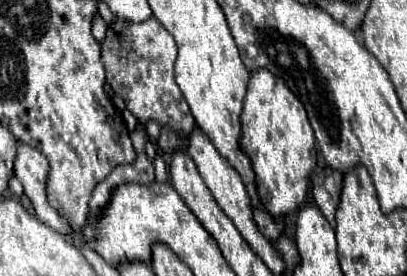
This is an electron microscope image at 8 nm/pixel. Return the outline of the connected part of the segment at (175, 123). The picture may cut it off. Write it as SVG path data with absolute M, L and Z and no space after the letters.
M151 17L143 23L125 23L117 19L117 23L111 23L101 43L101 57L107 71L107 83L113 87L115 95L127 101L127 109L139 123L155 119L161 127L175 129L183 139L191 135L195 119L175 83L177 43L157 19Z

